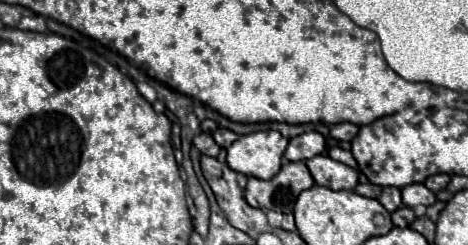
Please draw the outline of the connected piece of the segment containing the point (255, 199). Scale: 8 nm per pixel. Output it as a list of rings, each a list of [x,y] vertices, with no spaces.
[[[285,162],[277,176],[271,180],[259,180],[249,176],[245,188],[245,200],[253,208],[261,210],[275,210],[289,214],[293,212],[297,196],[311,188],[315,182],[305,166],[305,162]]]

